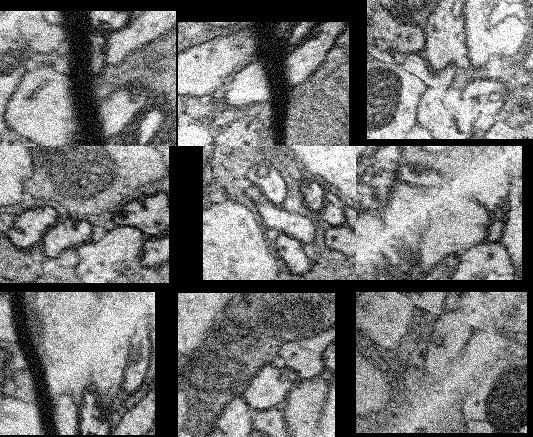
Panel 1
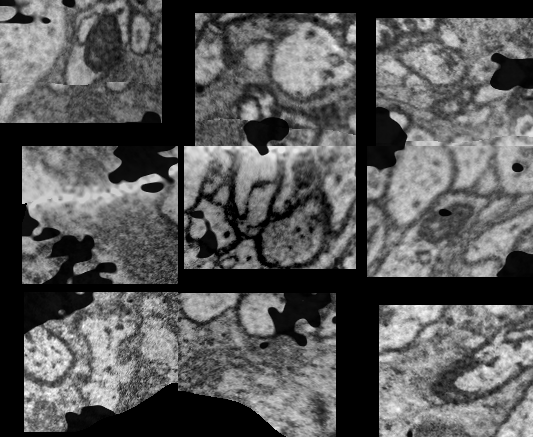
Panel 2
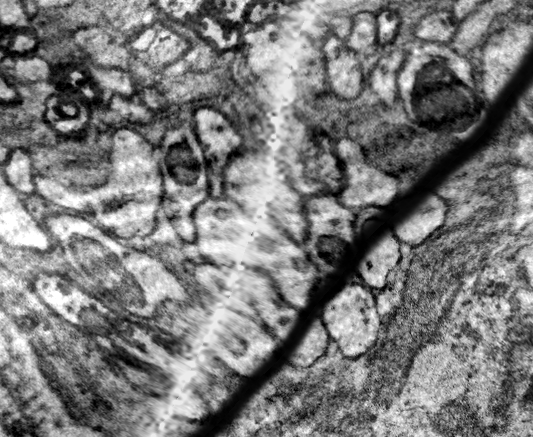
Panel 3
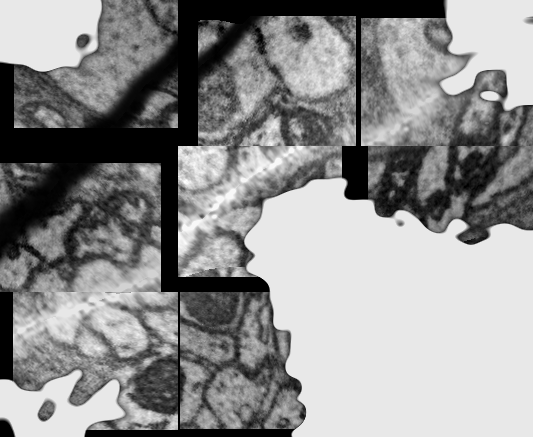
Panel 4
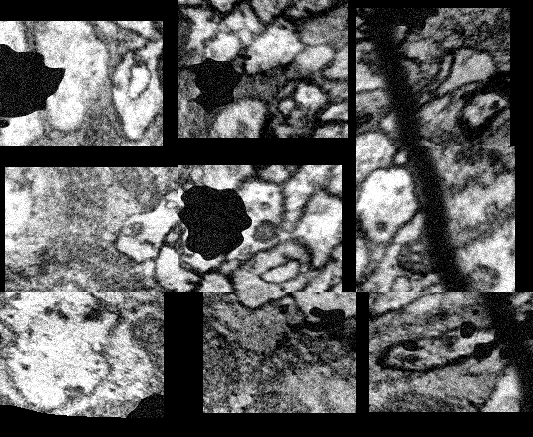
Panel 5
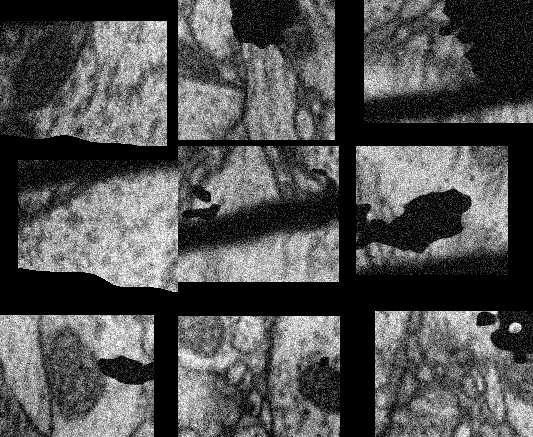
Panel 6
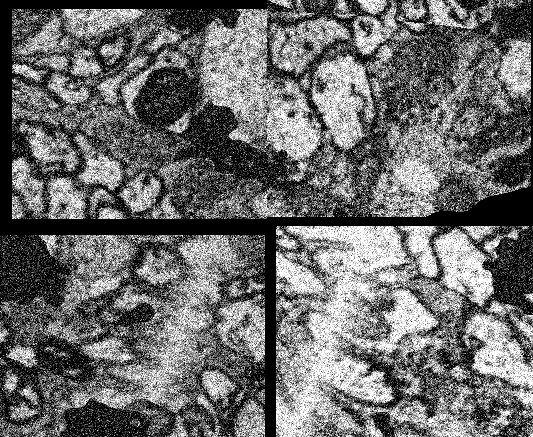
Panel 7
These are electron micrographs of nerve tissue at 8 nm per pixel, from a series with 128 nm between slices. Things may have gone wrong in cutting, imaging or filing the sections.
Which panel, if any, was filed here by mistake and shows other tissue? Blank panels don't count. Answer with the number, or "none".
6

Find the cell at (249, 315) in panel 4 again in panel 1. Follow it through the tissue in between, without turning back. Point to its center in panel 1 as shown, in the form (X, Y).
(445, 37)

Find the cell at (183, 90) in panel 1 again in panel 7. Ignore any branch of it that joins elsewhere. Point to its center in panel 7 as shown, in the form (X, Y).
(363, 313)

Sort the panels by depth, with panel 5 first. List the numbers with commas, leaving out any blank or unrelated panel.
5, 2, 3, 7, 4, 1

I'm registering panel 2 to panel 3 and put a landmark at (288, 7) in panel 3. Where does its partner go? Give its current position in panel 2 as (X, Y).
(279, 19)

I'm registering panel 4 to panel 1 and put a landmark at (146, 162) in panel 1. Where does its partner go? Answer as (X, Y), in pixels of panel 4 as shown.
(269, 85)

